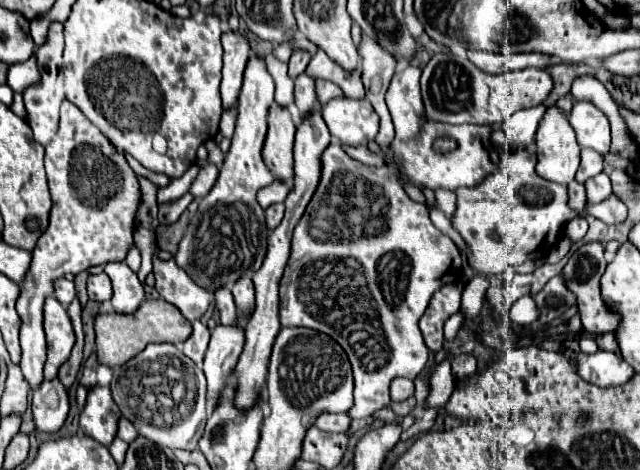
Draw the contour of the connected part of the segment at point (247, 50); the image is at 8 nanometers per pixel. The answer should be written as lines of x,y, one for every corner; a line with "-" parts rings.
225,31
221,35
221,45
225,49
223,55
223,81
221,81
221,97
223,97
223,107
235,105
241,83
243,83
243,71
251,55
251,45
249,39
243,37
241,33
235,31

